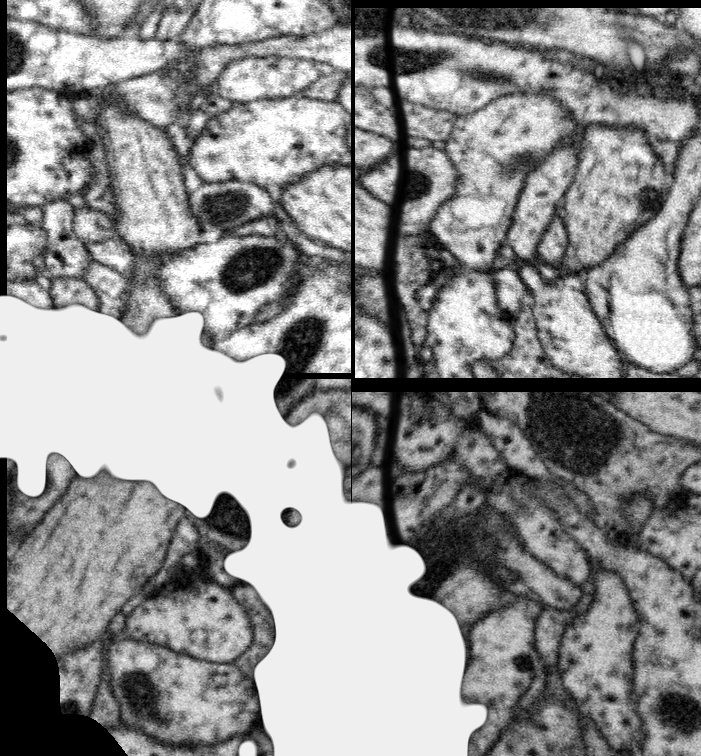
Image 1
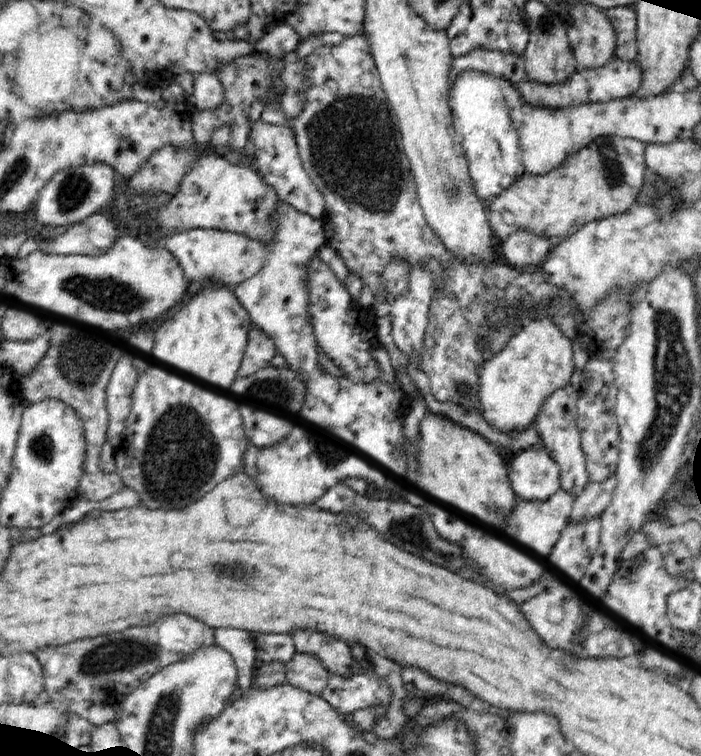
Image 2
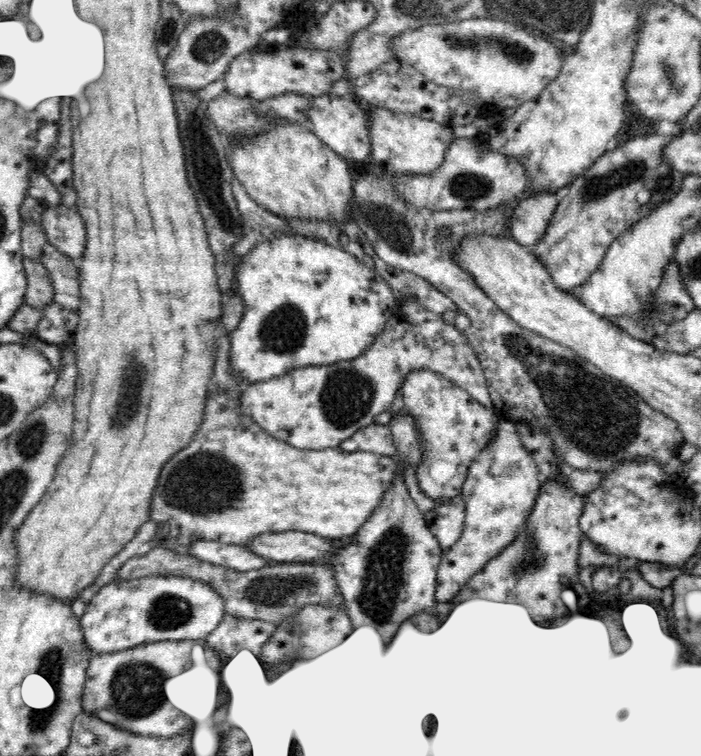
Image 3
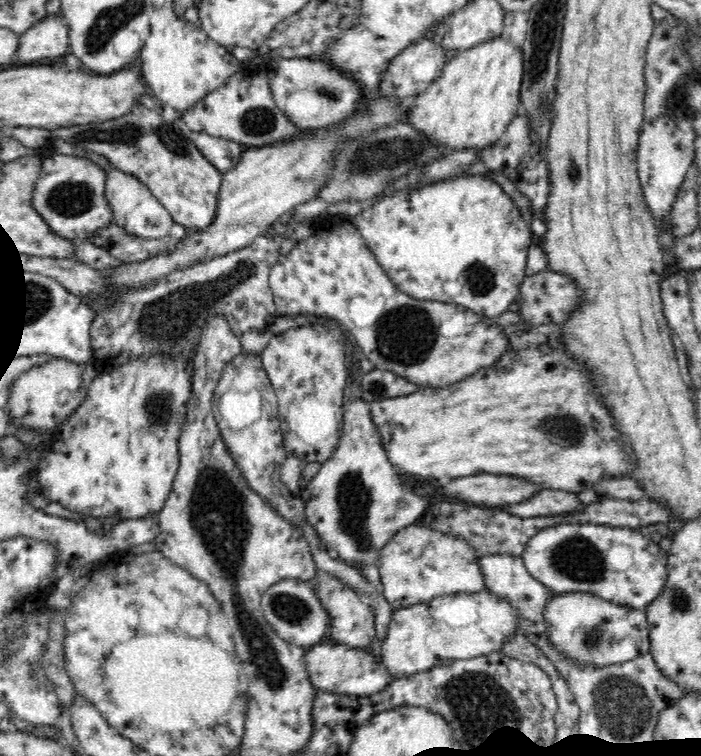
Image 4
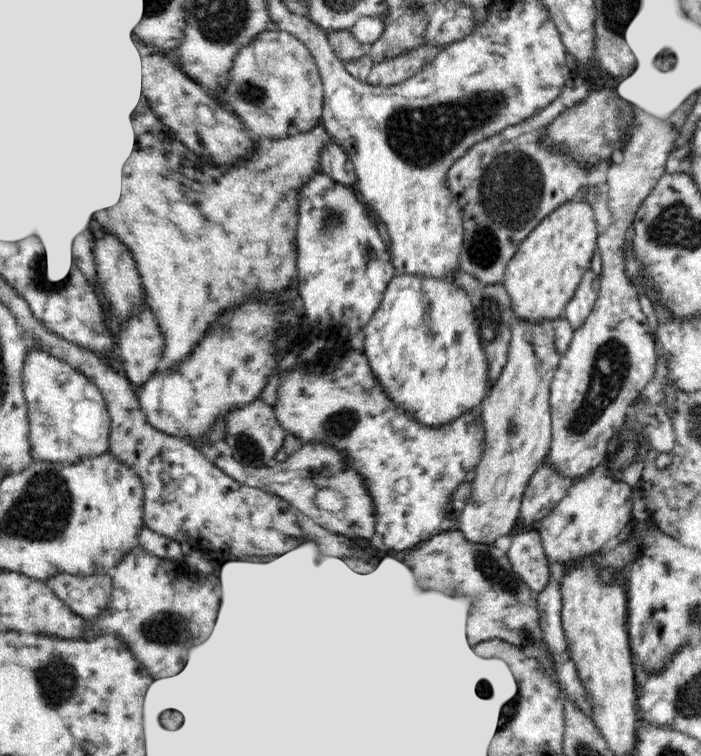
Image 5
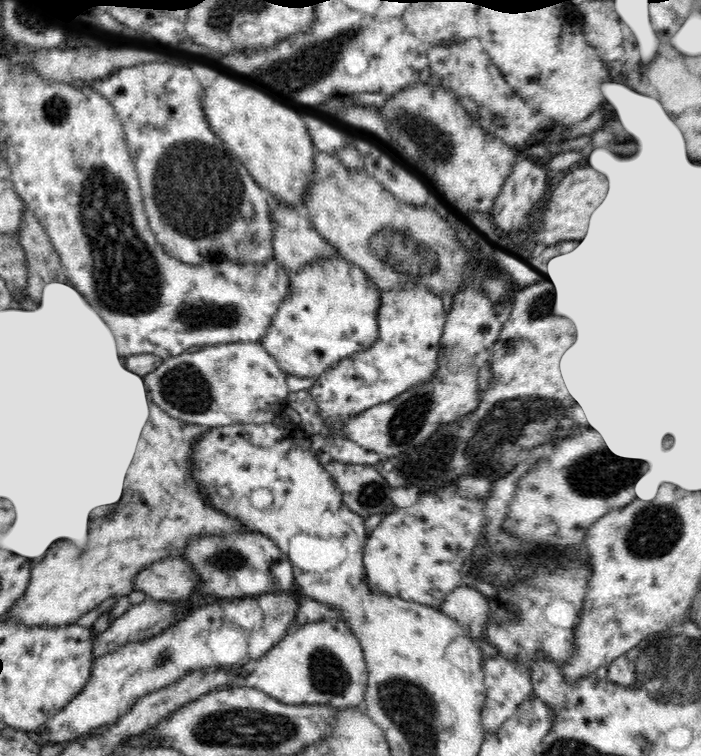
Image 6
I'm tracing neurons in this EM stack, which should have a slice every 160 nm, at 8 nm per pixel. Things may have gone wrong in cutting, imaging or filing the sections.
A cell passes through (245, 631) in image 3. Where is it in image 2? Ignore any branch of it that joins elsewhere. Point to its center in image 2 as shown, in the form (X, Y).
(21, 358)

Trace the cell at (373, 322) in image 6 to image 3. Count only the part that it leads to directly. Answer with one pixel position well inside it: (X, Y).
(304, 301)

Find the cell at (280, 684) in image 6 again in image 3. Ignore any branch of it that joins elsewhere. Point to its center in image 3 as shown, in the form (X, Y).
(320, 636)

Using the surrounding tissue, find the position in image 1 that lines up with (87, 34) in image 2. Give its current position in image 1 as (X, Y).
(584, 719)

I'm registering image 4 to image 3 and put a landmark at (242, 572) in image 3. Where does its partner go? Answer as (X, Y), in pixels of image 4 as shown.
(504, 519)

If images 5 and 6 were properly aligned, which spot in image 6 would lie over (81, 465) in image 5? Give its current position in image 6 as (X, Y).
(376, 662)

